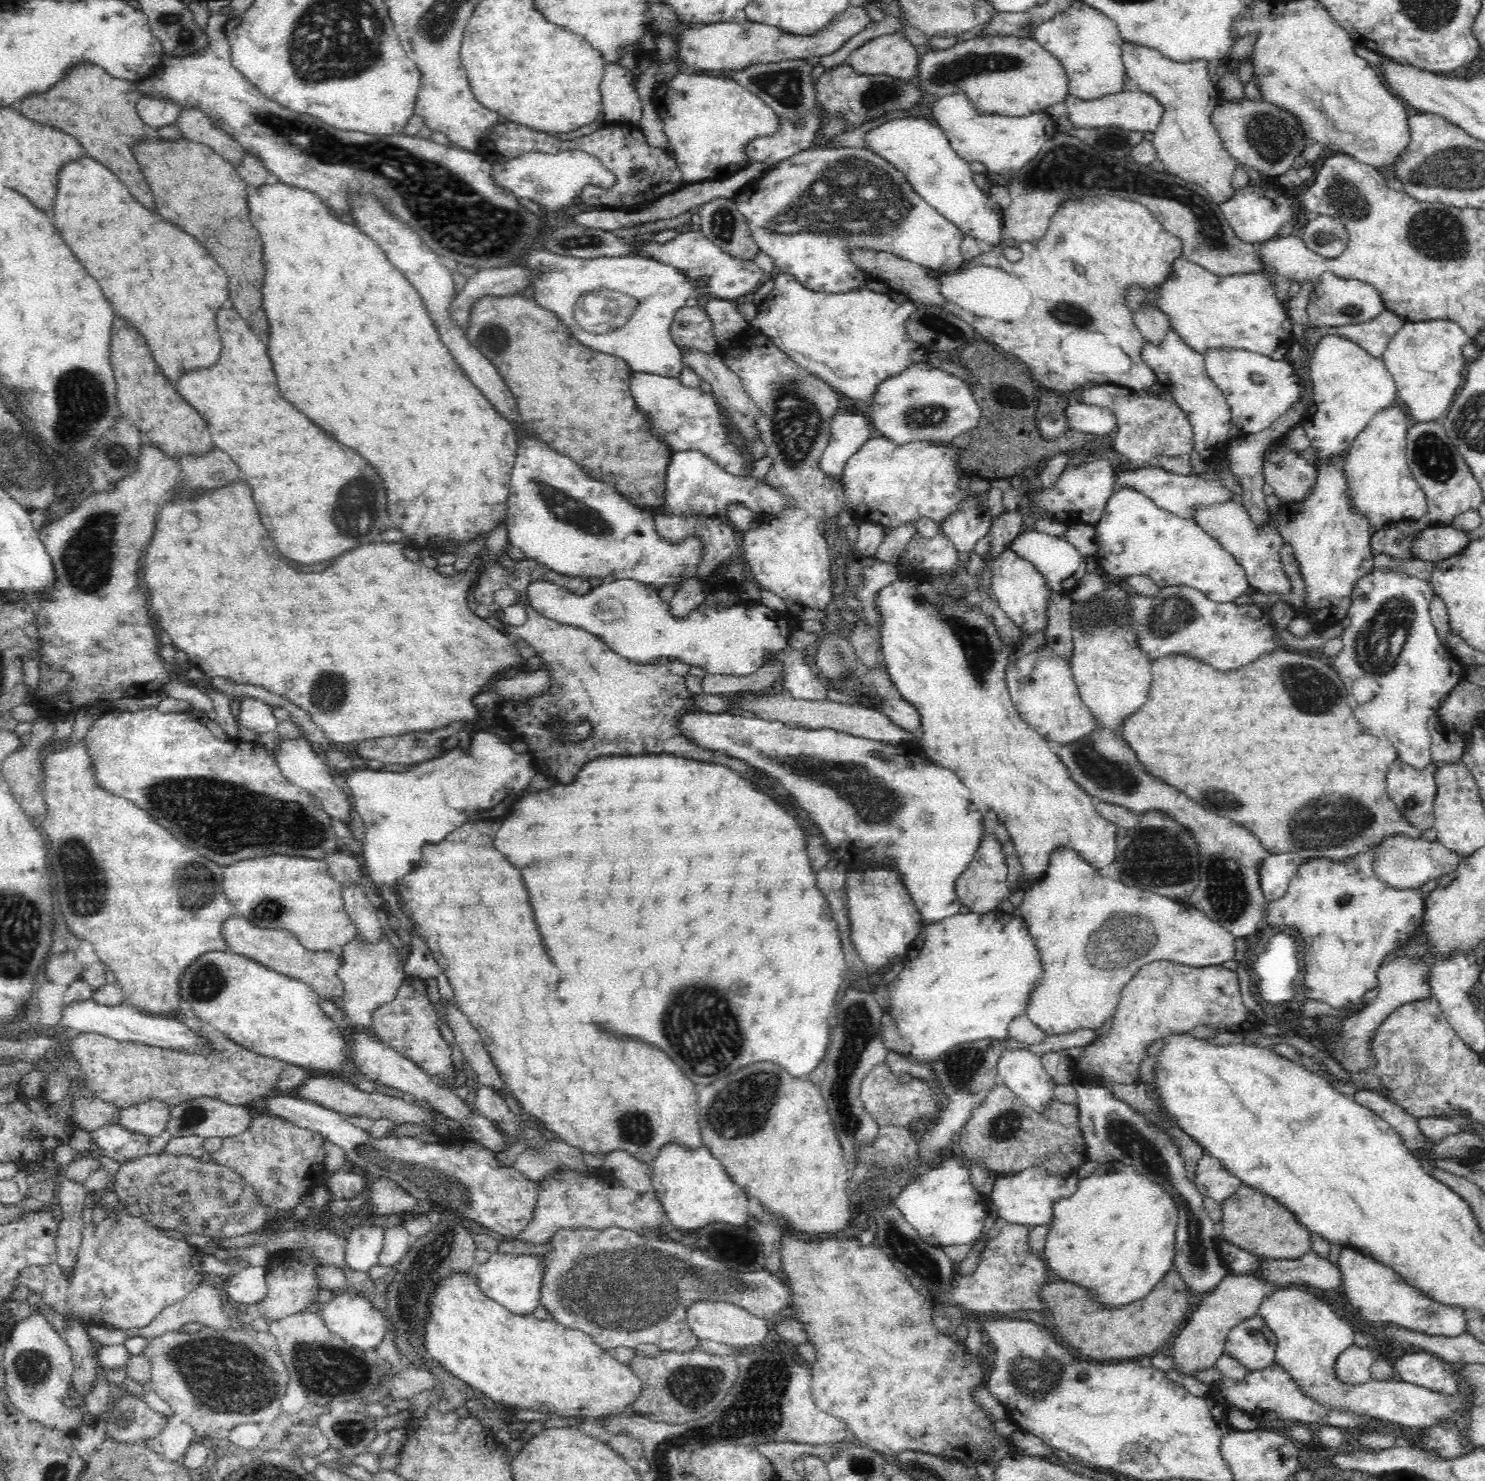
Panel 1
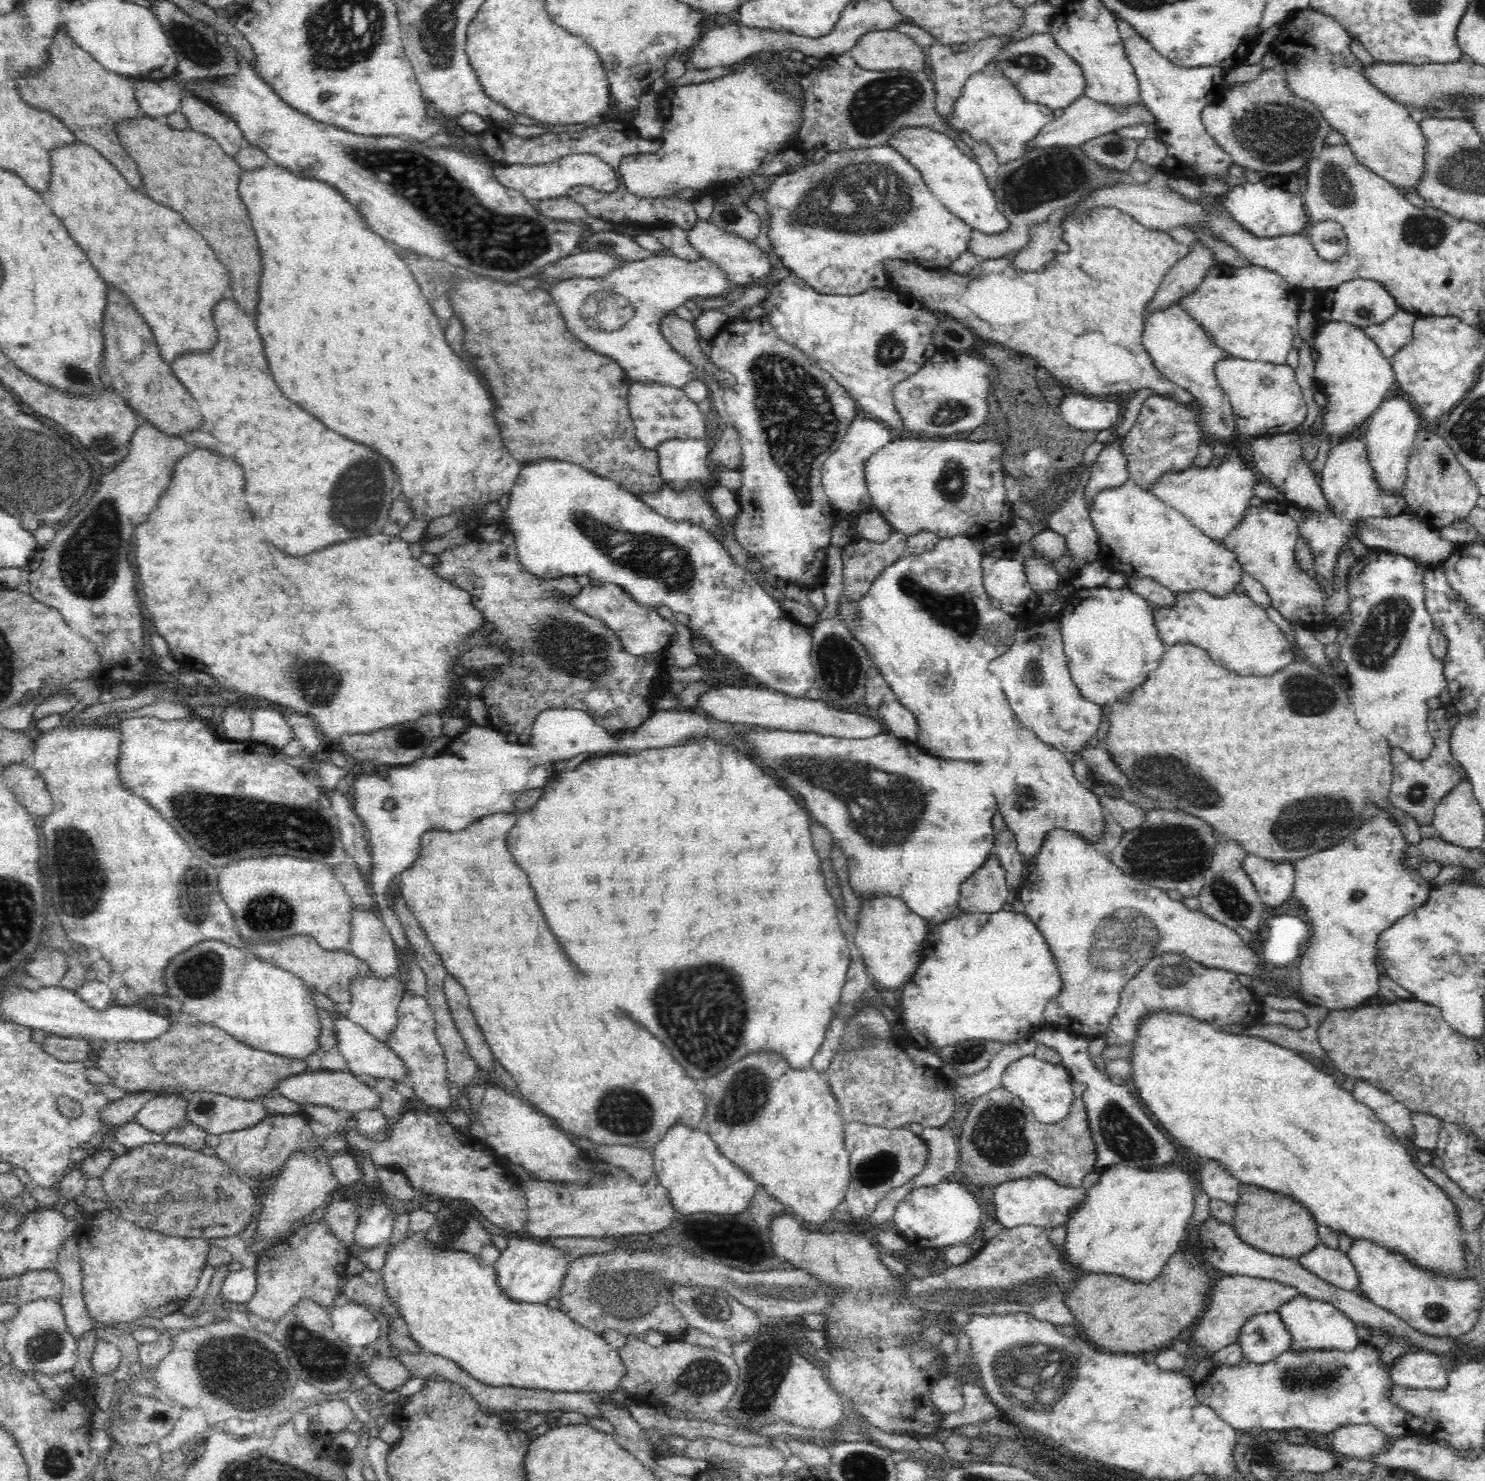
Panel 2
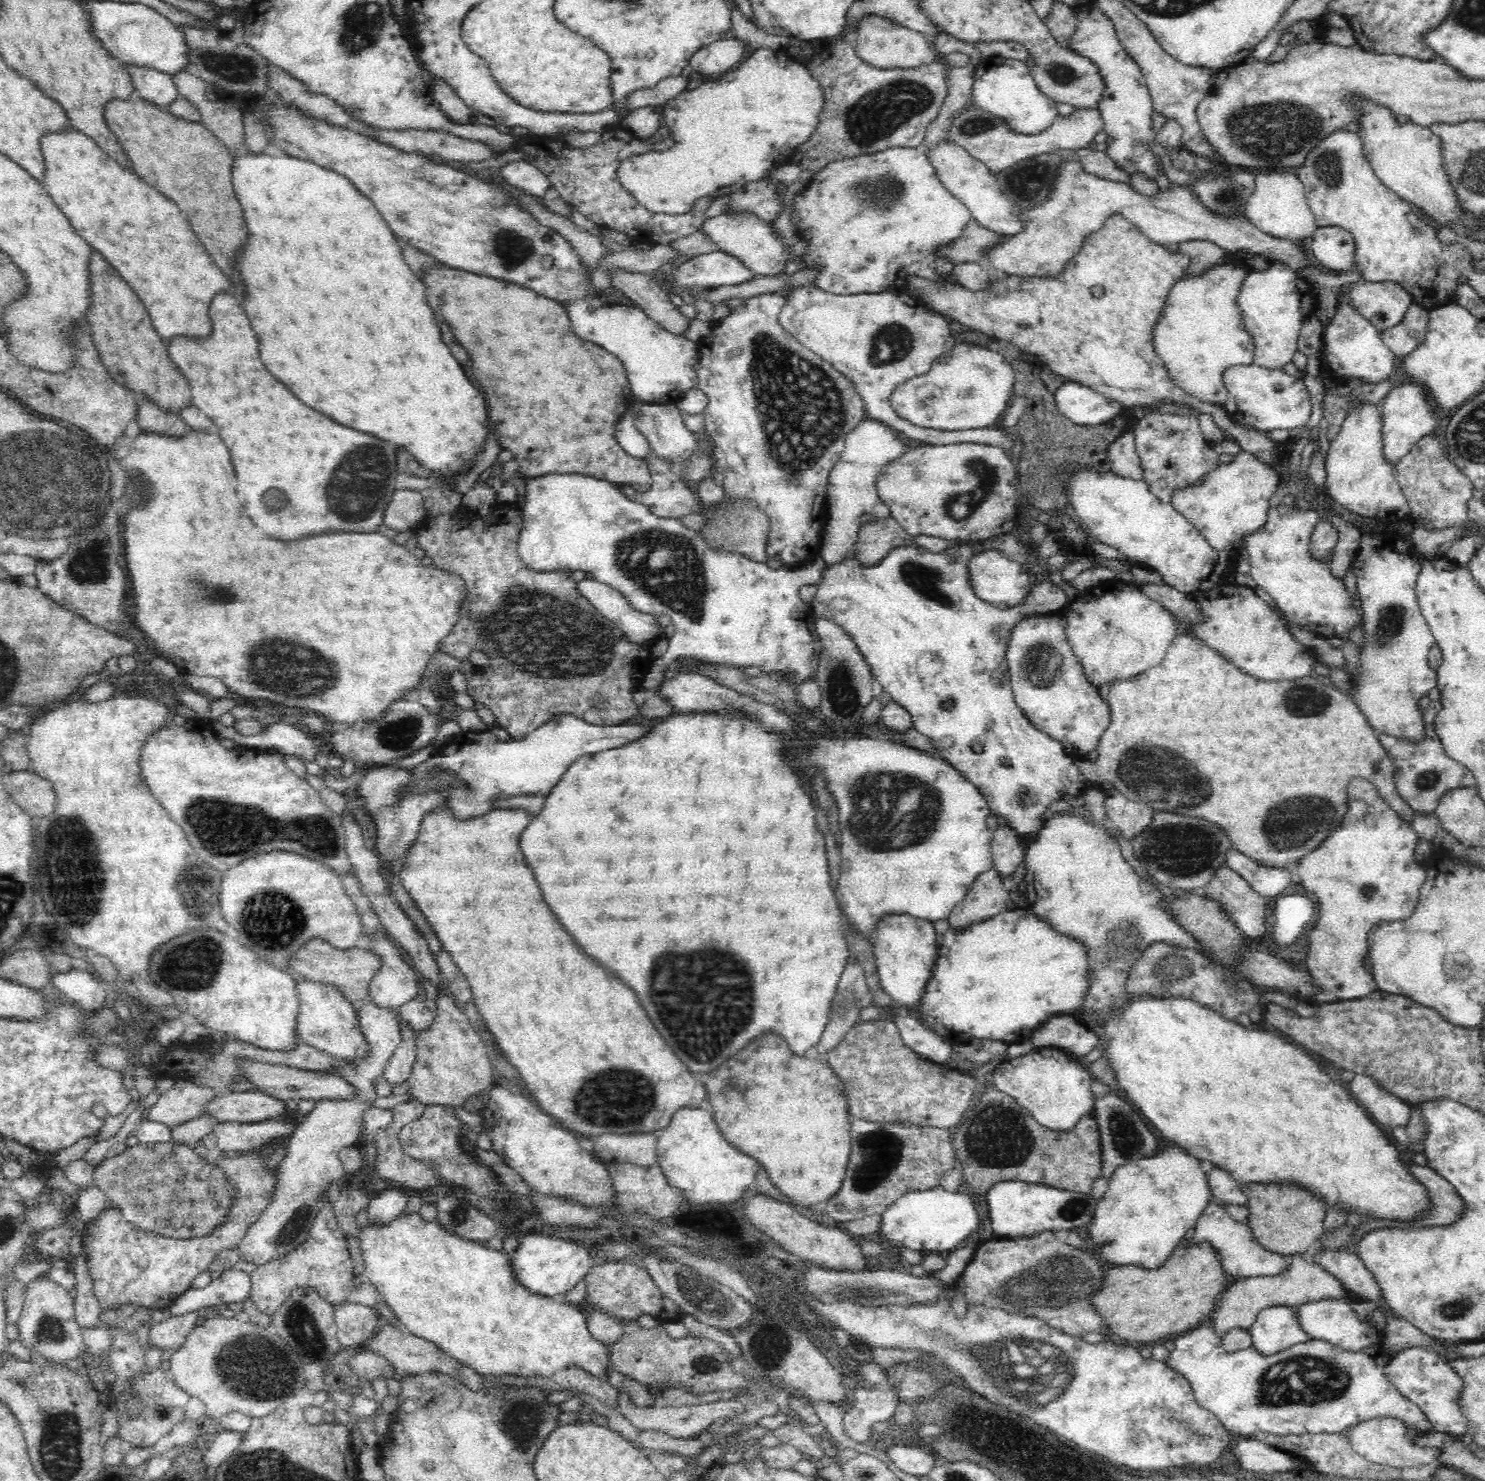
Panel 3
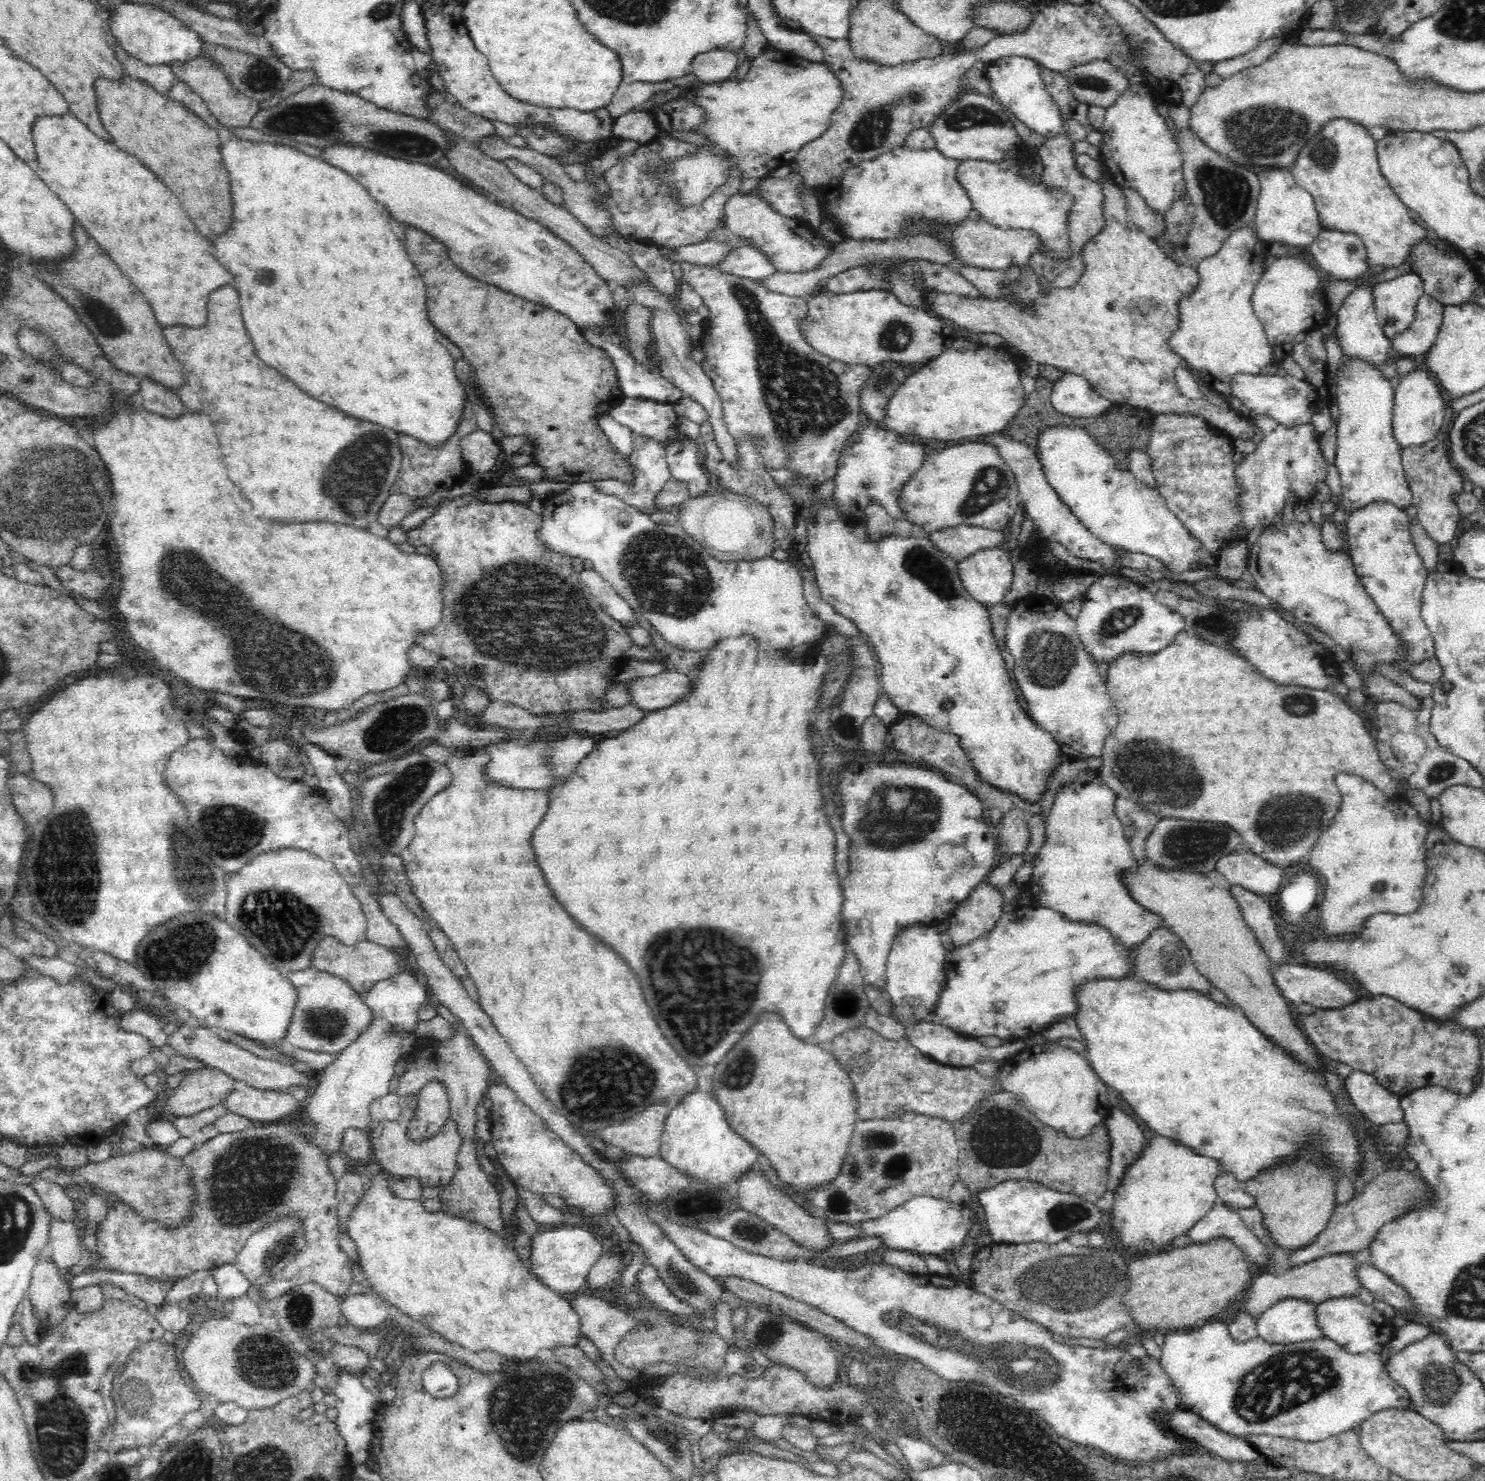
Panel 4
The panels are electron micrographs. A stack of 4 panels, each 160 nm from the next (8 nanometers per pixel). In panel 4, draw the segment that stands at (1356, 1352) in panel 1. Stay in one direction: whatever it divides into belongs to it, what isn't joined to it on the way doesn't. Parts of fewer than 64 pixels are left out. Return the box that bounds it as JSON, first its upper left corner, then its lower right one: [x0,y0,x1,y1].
[1159,1321,1413,1442]

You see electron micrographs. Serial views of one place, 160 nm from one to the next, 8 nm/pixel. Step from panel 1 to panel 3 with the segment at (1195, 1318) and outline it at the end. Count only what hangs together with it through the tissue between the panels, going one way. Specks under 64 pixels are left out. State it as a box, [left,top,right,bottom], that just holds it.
[1209,1254,1352,1338]

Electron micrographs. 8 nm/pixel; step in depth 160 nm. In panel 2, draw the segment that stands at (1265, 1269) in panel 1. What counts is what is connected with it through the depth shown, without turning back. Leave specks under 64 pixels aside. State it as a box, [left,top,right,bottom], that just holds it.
[1299,1243,1360,1291]

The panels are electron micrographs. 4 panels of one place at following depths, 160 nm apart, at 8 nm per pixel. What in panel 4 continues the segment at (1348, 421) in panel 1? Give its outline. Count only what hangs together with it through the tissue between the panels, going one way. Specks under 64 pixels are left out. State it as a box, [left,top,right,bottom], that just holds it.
[1336,282,1392,367]

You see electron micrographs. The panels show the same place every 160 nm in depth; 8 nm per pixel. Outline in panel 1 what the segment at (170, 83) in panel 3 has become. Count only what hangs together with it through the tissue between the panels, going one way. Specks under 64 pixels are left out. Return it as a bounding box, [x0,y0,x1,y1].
[137,95,181,129]

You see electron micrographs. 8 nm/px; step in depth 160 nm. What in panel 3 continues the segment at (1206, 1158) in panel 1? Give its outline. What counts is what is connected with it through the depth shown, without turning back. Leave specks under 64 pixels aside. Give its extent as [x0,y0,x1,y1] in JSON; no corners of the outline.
[1207,1167,1248,1205]

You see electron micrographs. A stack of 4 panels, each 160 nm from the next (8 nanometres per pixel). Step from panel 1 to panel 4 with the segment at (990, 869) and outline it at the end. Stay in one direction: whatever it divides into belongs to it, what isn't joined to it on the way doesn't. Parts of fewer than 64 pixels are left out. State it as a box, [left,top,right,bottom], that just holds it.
[947,882,1008,948]

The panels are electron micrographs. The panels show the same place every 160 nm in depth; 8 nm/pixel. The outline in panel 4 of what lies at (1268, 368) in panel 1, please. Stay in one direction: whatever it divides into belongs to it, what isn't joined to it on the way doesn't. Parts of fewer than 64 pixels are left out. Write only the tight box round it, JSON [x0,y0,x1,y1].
[1230,374,1318,428]

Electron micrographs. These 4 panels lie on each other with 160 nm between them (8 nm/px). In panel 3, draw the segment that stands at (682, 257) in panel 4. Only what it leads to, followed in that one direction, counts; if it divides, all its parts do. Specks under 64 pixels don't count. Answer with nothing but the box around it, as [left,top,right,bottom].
[589,245,678,288]

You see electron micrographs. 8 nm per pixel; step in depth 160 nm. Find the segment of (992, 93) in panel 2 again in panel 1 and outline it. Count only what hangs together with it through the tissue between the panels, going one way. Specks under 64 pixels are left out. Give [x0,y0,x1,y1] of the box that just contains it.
[930,91,1058,180]

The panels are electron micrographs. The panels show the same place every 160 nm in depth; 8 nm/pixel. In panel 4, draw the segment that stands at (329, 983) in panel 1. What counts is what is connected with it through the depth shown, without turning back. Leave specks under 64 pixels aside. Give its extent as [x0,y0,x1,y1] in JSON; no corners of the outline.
[311,936,408,994]

